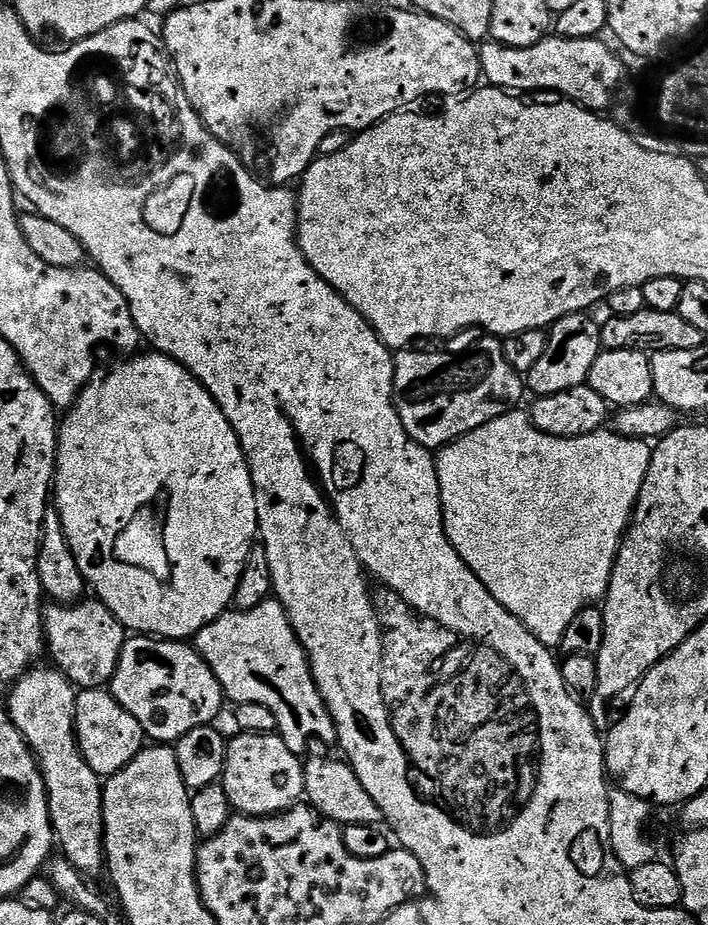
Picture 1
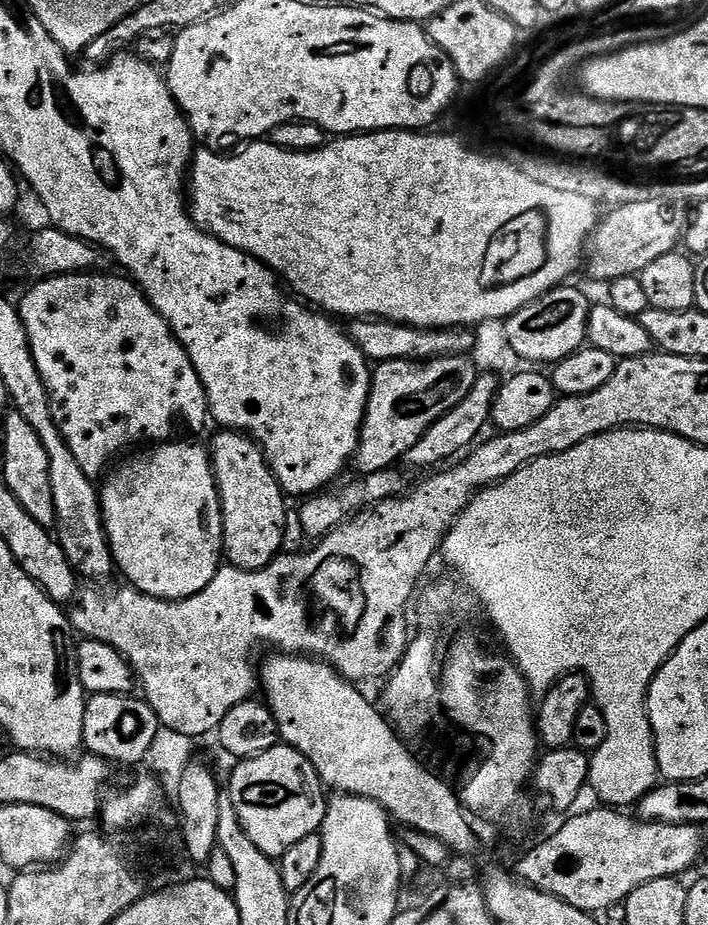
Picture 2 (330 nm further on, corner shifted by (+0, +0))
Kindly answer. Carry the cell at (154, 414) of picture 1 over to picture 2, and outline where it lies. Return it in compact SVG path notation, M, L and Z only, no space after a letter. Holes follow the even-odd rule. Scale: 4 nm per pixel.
M160 442L151 451L141 451L144 452L141 456L126 461L112 477L109 475L103 481L104 488L102 484L99 489L104 529L119 575L124 575L131 587L159 600L185 600L206 590L222 566L224 550L220 491L212 472L209 449L200 444L176 443Z

